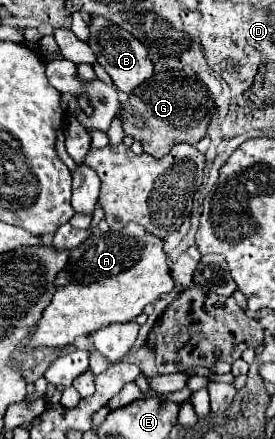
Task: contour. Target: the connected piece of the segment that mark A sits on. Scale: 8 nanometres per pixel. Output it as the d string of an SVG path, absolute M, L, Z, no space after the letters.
M136 223L120 231L94 231L70 253L66 267L56 277L56 293L44 309L26 351L42 347L64 349L74 345L80 335L88 337L106 325L132 321L148 303L154 303L172 289L174 281L162 251L162 239L144 233Z

